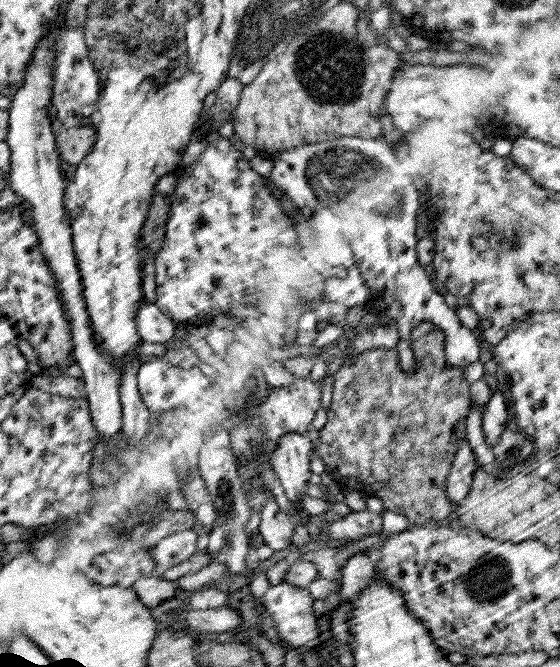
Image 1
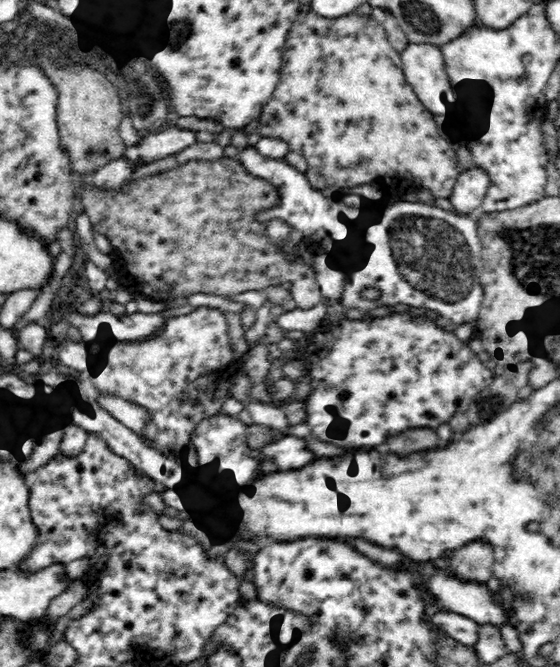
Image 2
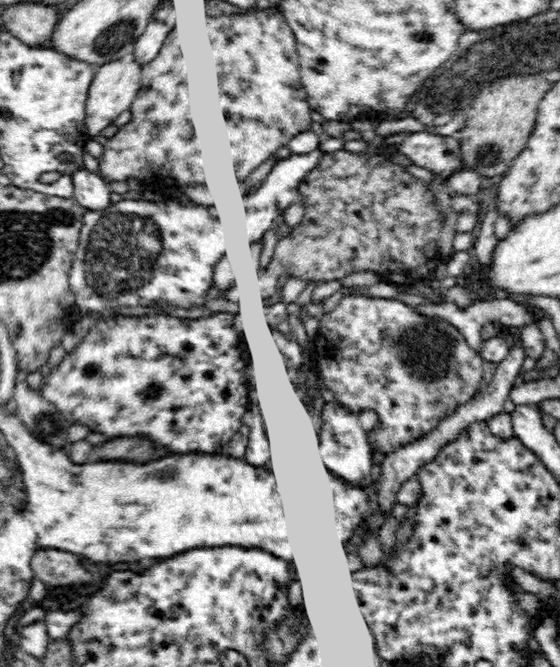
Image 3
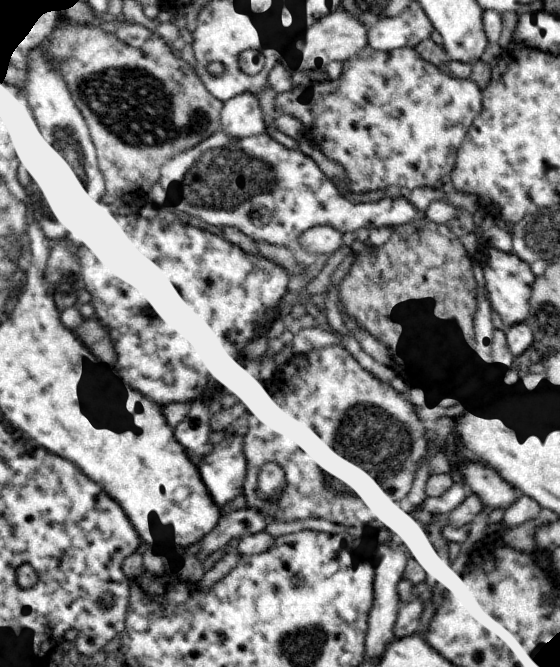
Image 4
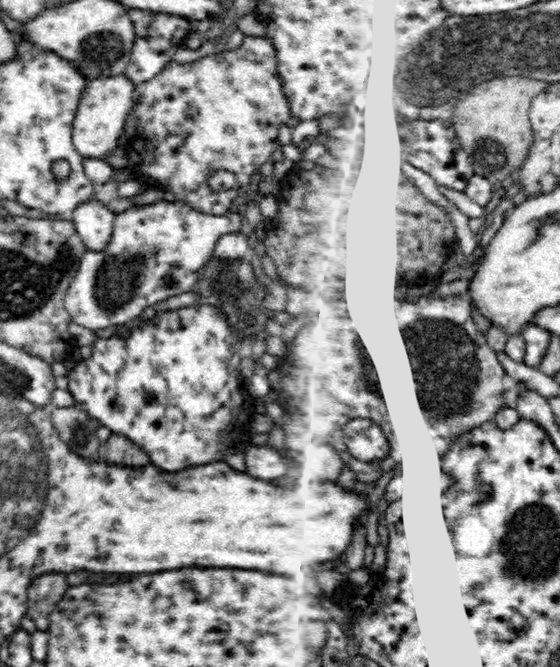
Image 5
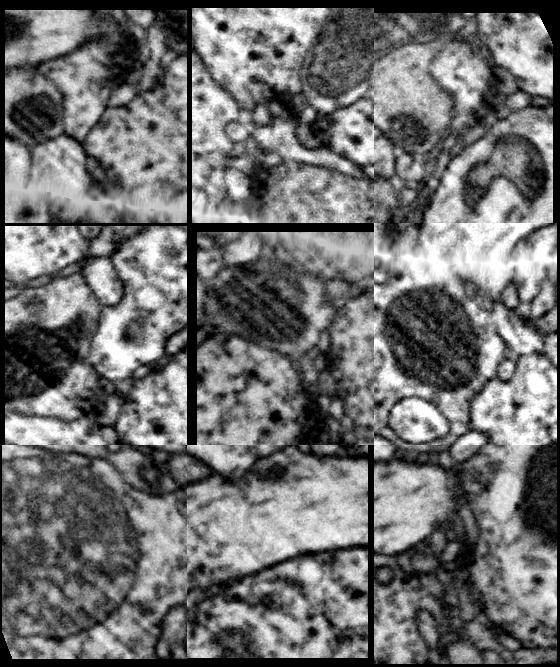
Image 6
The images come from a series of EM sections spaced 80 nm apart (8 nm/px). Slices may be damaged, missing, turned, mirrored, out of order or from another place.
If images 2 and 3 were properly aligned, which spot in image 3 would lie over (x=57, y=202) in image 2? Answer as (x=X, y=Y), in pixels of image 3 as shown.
(x=506, y=199)

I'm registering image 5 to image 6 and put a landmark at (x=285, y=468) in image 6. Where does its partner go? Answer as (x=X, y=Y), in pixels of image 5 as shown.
(x=216, y=481)

